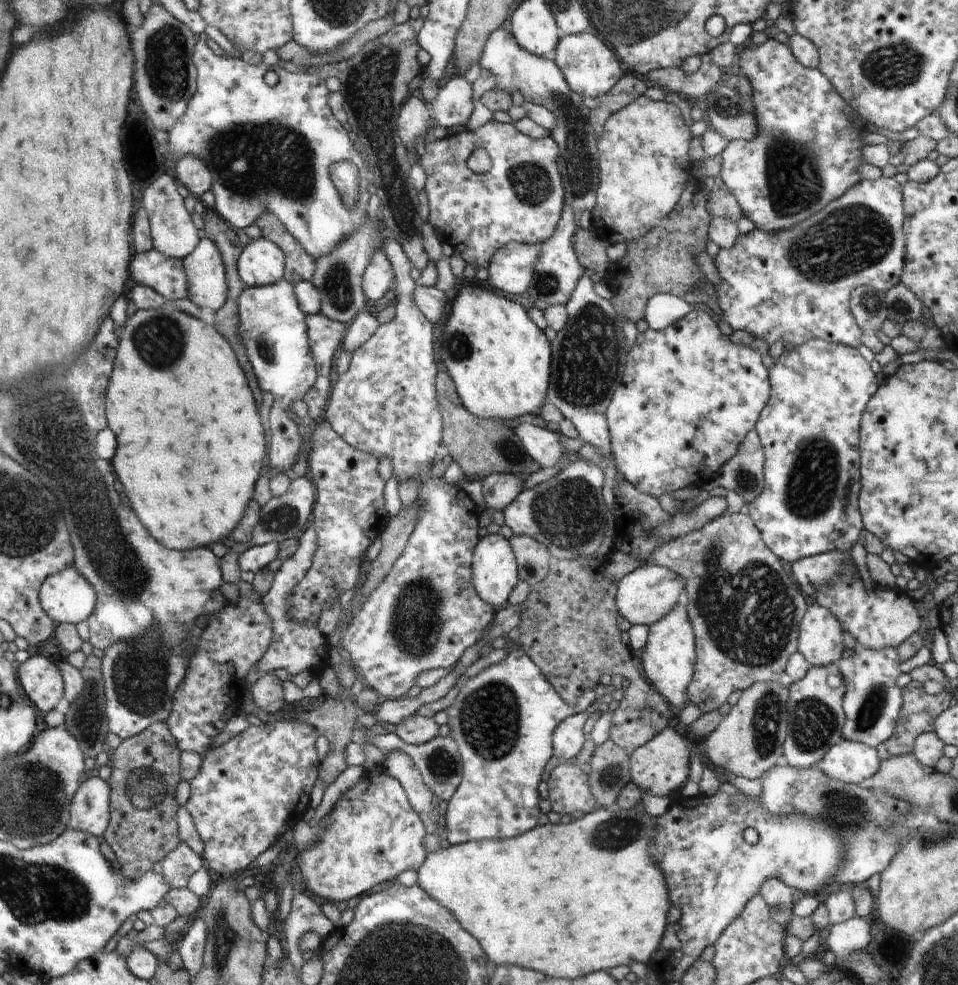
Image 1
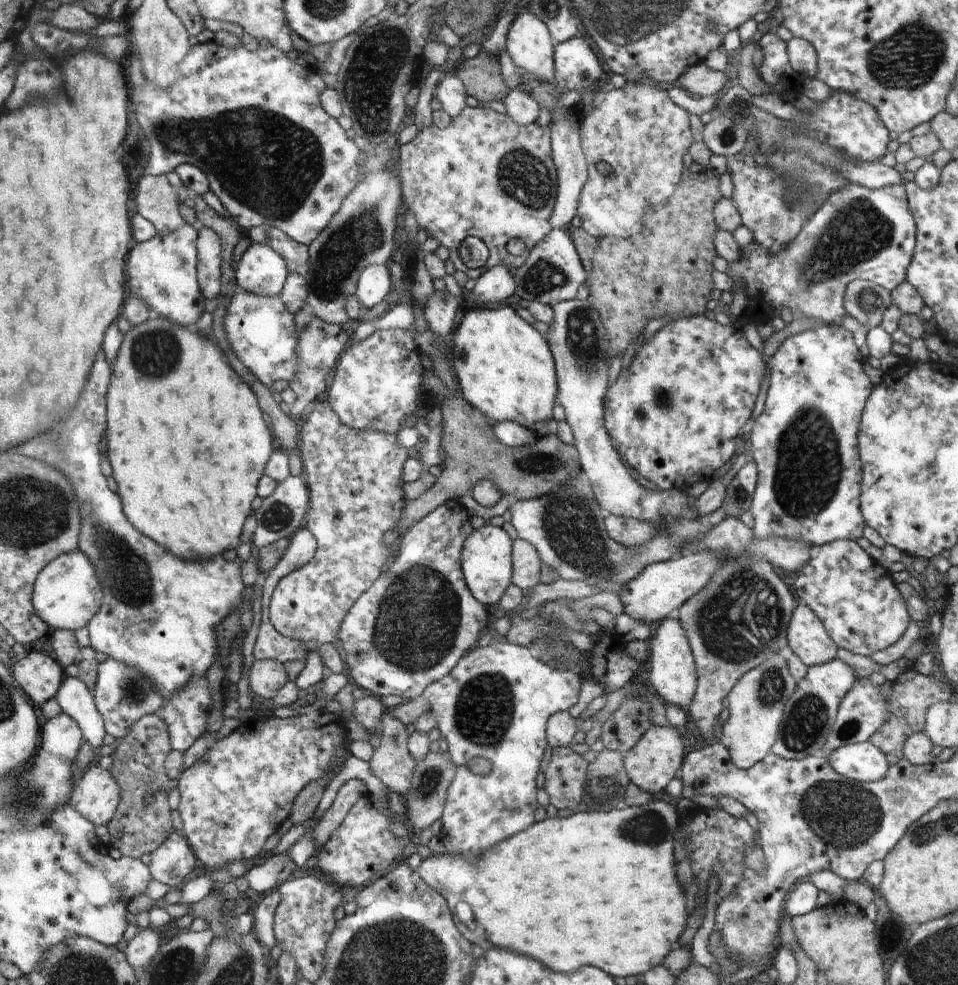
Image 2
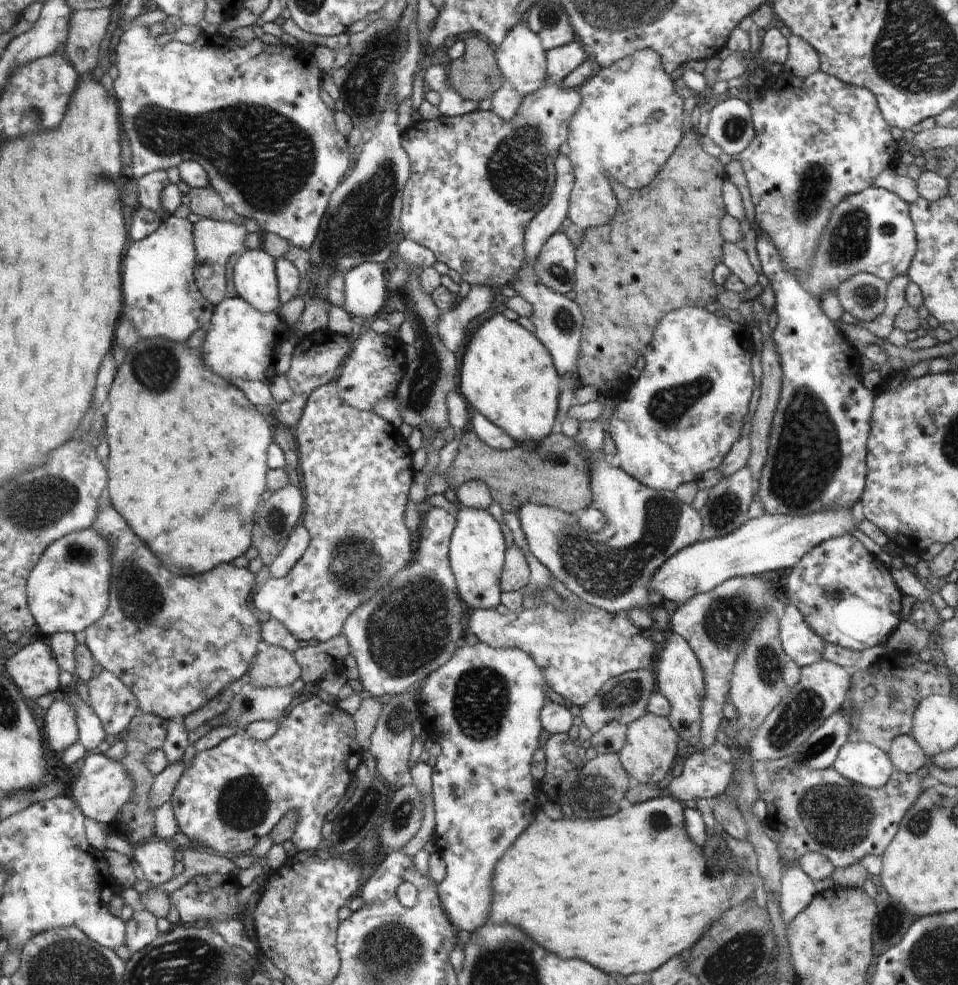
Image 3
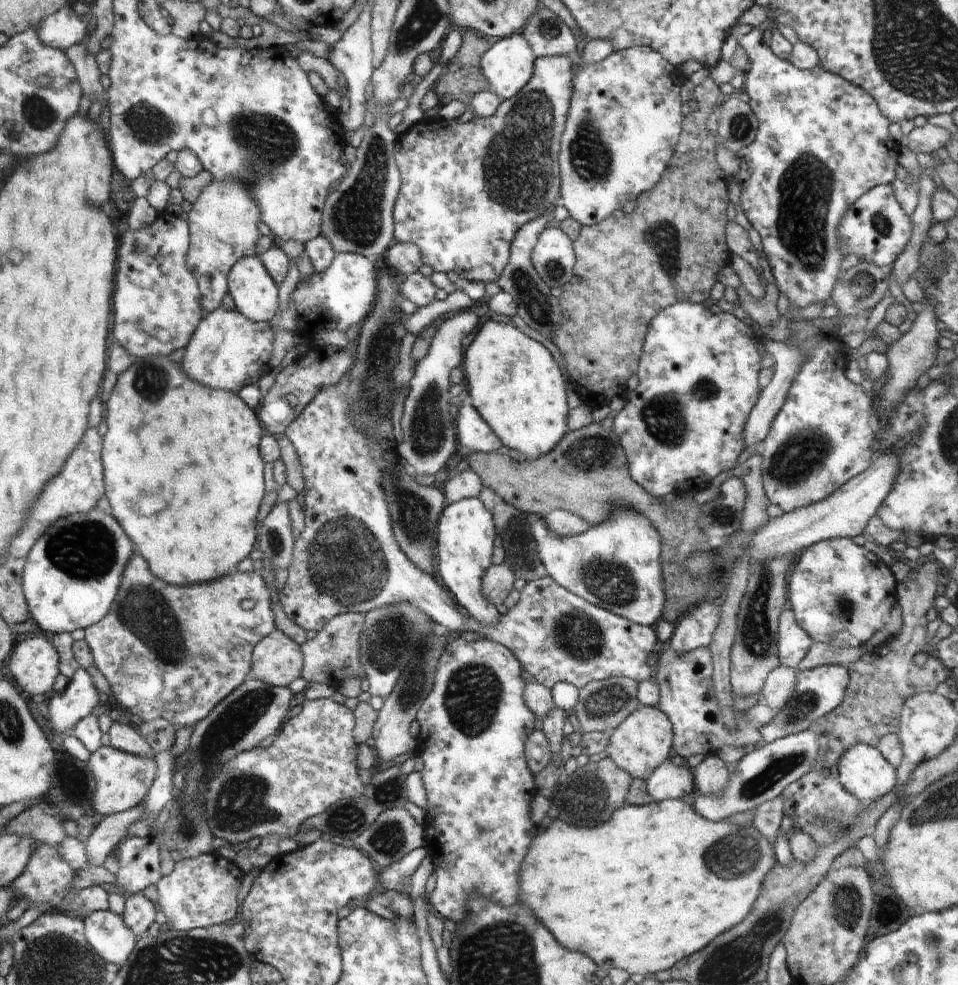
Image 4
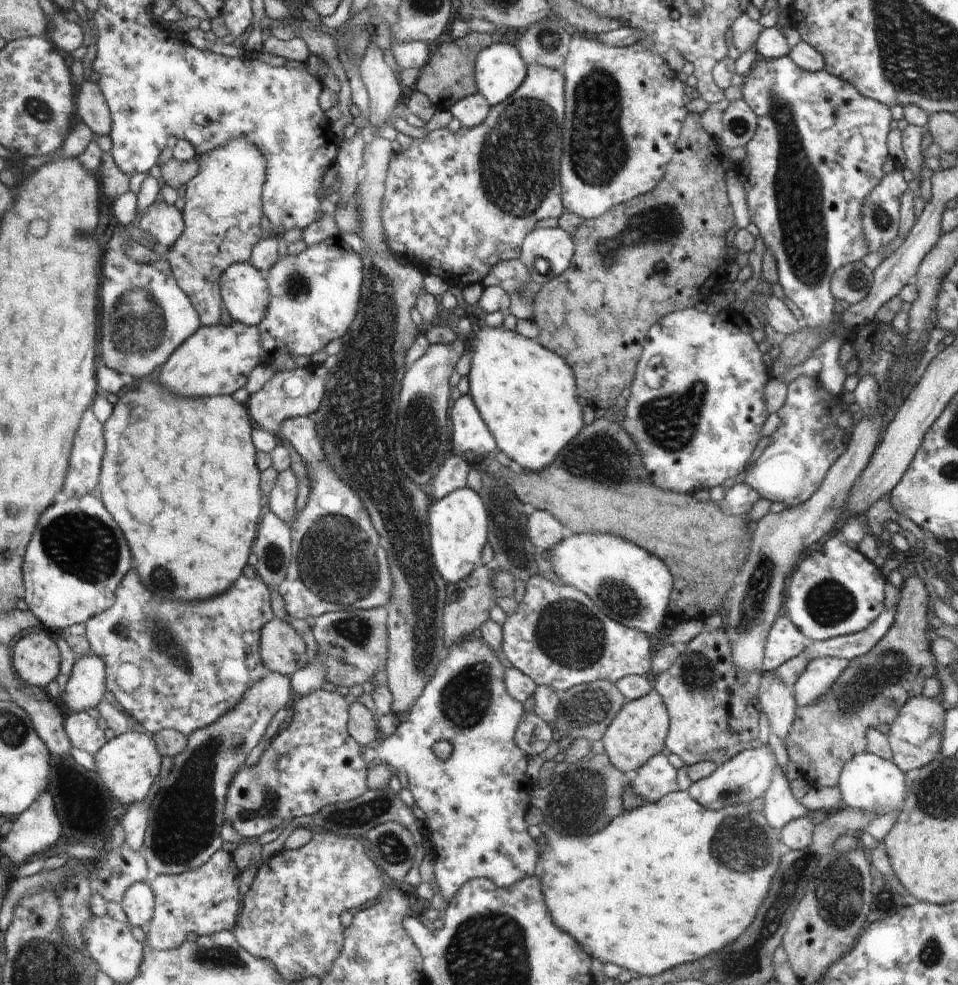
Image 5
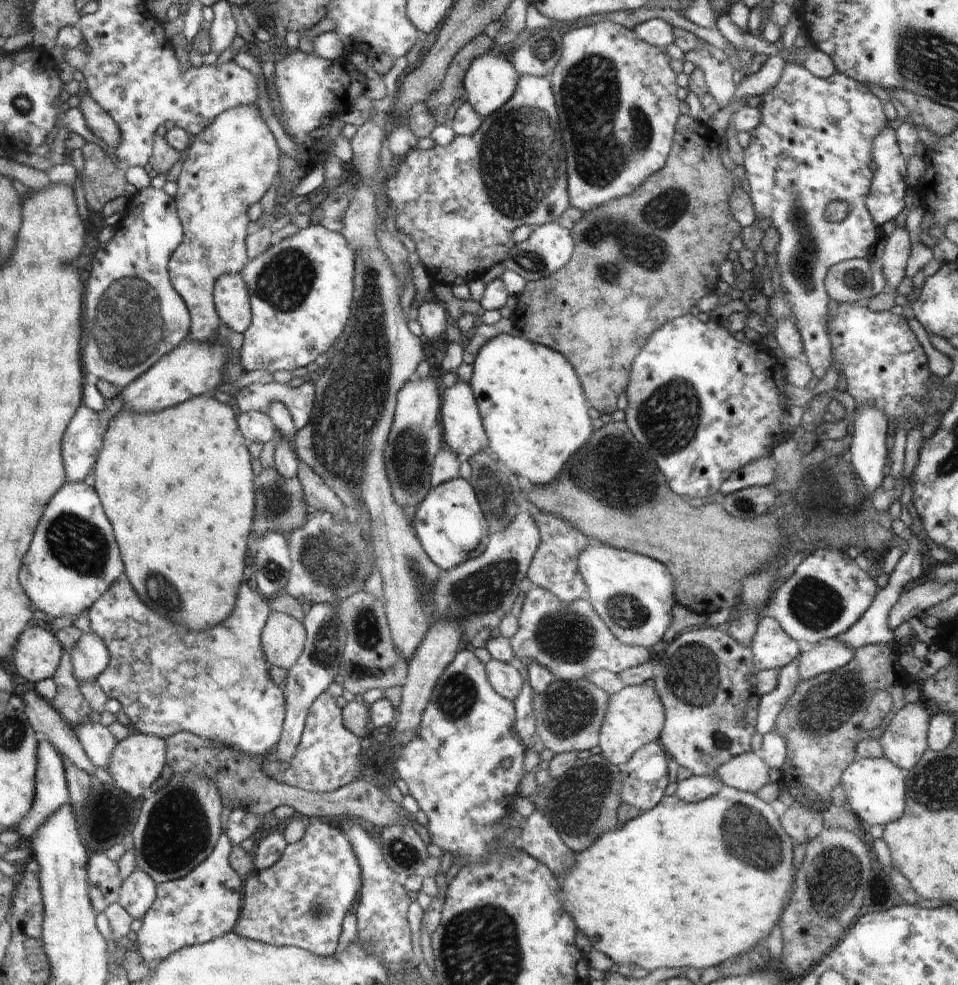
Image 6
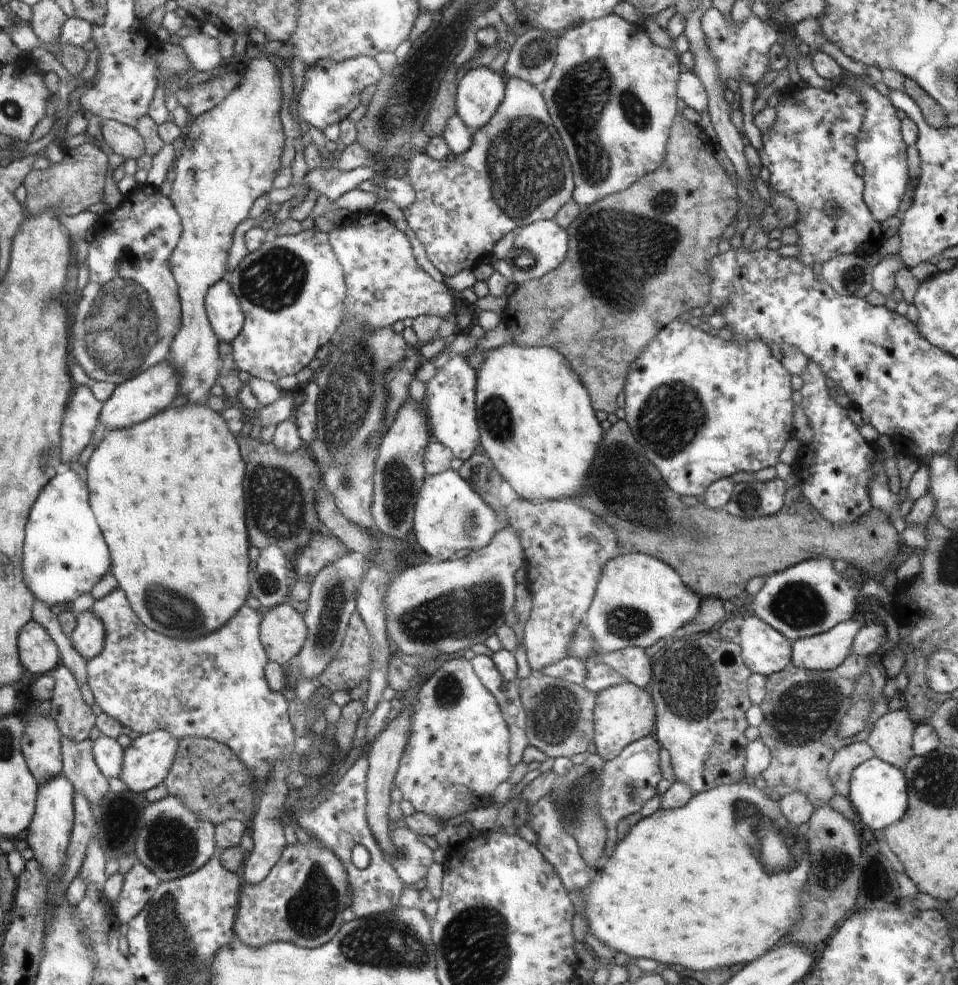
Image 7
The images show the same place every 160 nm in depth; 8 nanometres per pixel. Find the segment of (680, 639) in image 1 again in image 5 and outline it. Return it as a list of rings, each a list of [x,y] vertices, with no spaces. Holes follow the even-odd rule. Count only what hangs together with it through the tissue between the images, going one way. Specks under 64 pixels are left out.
[[[704,629],[686,643],[674,664],[652,679],[653,688],[671,714],[668,753],[678,755],[684,765],[712,762],[720,766],[746,750],[748,742],[758,739],[758,720],[762,714],[756,708],[758,680],[763,680],[761,673],[736,666],[725,629]]]

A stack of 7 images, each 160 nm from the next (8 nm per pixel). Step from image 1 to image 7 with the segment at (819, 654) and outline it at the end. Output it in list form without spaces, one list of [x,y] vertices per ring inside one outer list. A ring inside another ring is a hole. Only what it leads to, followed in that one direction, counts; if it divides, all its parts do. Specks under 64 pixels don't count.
[[[747,613],[739,628],[739,637],[738,644],[741,646],[742,657],[752,672],[768,676],[787,668],[790,662],[790,642],[780,631],[771,627],[763,619]]]

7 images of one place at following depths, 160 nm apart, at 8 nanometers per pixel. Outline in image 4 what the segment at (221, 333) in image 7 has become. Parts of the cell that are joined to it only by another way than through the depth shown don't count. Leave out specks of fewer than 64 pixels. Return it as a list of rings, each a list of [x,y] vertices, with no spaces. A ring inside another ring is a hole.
[[[258,255],[245,257],[232,266],[228,293],[236,310],[252,322],[269,322],[279,312],[278,284],[268,274]]]

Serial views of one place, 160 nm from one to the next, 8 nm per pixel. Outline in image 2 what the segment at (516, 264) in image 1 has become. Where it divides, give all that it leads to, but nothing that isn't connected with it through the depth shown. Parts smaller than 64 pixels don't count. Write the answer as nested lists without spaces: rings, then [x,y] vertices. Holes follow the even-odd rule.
[[[500,264],[479,277],[472,289],[472,298],[465,303],[467,309],[485,308],[486,304],[500,302],[513,296],[516,282],[512,272],[513,270]]]

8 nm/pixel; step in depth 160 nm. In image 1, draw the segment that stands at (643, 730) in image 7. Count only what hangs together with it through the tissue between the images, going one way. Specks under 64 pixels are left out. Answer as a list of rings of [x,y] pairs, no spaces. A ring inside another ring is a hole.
[[[675,724],[666,727],[646,744],[632,751],[632,782],[644,796],[667,797],[670,792],[678,790],[688,778],[688,762],[691,762],[688,746],[682,736],[678,738],[674,728]]]

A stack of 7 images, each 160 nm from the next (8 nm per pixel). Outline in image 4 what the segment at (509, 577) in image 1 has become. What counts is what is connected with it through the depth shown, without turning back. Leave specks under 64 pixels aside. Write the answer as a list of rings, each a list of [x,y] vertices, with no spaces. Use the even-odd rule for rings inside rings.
[[[478,497],[462,498],[448,503],[440,516],[439,542],[436,546],[436,555],[439,559],[438,572],[446,588],[456,598],[458,606],[480,624],[492,624],[501,618],[497,606],[488,602],[482,594],[483,577],[492,564],[494,534],[496,532],[494,532],[492,514],[484,508]]]

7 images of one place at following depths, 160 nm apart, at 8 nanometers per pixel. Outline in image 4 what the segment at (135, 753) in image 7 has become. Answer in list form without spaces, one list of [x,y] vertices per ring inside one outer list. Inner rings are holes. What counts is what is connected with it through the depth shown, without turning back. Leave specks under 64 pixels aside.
[[[104,746],[91,754],[89,760],[92,773],[96,776],[96,792],[93,798],[93,808],[105,817],[122,814],[136,809],[151,793],[160,770],[157,756],[142,756],[130,754],[114,746]]]

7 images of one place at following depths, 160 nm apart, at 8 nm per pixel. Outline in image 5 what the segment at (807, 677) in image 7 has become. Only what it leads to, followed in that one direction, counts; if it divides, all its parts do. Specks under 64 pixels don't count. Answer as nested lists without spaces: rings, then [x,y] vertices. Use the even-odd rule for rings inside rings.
[[[910,576],[900,590],[901,600],[895,607],[894,622],[884,638],[874,644],[872,650],[866,652],[864,656],[852,658],[844,673],[832,684],[832,688],[826,694],[822,694],[814,704],[796,706],[796,715],[785,745],[790,761],[796,763],[802,770],[800,778],[807,780],[814,788],[838,787],[839,778],[847,762],[856,754],[867,751],[868,730],[874,728],[887,736],[902,706],[909,698],[922,693],[926,678],[936,675],[934,657],[930,652],[932,632],[928,630],[926,620],[927,607],[933,600],[930,599],[923,580],[918,576]]]

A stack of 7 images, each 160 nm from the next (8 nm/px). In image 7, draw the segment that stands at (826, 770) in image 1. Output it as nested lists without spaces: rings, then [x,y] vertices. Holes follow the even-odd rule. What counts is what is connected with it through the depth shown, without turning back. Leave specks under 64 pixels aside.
[[[874,756],[859,764],[852,771],[848,799],[853,804],[859,820],[865,822],[866,826],[870,826],[872,830],[883,831],[887,826],[899,821],[907,812],[906,775],[899,767]]]

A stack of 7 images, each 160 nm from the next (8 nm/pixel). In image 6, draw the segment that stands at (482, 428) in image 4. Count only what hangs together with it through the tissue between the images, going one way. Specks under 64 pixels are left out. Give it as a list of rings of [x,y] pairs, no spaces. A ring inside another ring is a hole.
[[[459,379],[455,386],[445,387],[444,394],[443,423],[448,448],[461,460],[484,452],[489,438],[469,382]]]

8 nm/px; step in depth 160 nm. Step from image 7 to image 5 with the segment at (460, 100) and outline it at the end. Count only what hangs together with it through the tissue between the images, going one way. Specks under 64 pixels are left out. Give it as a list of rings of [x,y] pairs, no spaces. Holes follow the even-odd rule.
[[[493,43],[475,61],[473,79],[488,106],[506,101],[527,78],[527,62],[511,44]]]

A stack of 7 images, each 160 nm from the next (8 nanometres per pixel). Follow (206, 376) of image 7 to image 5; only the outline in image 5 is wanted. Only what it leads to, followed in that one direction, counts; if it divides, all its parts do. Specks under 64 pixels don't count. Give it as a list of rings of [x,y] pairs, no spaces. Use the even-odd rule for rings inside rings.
[[[244,136],[228,140],[224,146],[214,148],[208,154],[196,157],[200,172],[188,180],[184,194],[183,220],[184,232],[178,236],[175,249],[168,253],[168,260],[175,271],[178,288],[188,296],[188,300],[200,319],[200,326],[208,328],[221,323],[222,300],[220,282],[223,274],[237,263],[249,263],[256,242],[260,241],[260,218],[262,218],[262,184],[266,184],[267,164],[264,152],[248,142]]]

